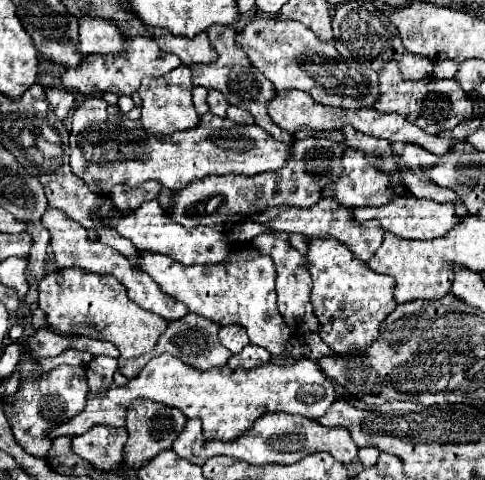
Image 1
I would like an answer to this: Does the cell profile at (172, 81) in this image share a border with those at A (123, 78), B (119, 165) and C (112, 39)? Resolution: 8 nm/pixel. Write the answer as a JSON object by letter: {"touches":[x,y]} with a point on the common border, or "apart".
{"A":{"touches":[157,76]},"B":{"touches":[170,133]},"C":"apart"}

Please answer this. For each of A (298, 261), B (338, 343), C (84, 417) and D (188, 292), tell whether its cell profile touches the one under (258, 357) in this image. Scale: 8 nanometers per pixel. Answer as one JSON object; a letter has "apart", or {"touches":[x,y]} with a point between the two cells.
{"A":"apart","B":"apart","C":{"touches":[245,368]},"D":{"touches":[263,347]}}

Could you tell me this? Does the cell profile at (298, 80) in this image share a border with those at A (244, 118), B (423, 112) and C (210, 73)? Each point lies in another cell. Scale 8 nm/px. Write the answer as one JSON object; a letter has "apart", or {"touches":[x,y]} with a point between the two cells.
{"A":"apart","B":{"touches":[378,89]},"C":{"touches":[251,64]}}

